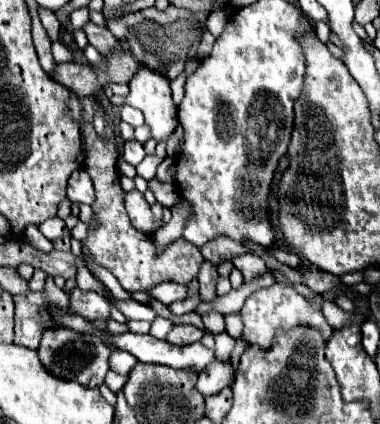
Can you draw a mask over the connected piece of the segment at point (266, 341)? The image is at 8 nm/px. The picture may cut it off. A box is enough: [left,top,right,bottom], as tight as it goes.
[241,285,333,349]

